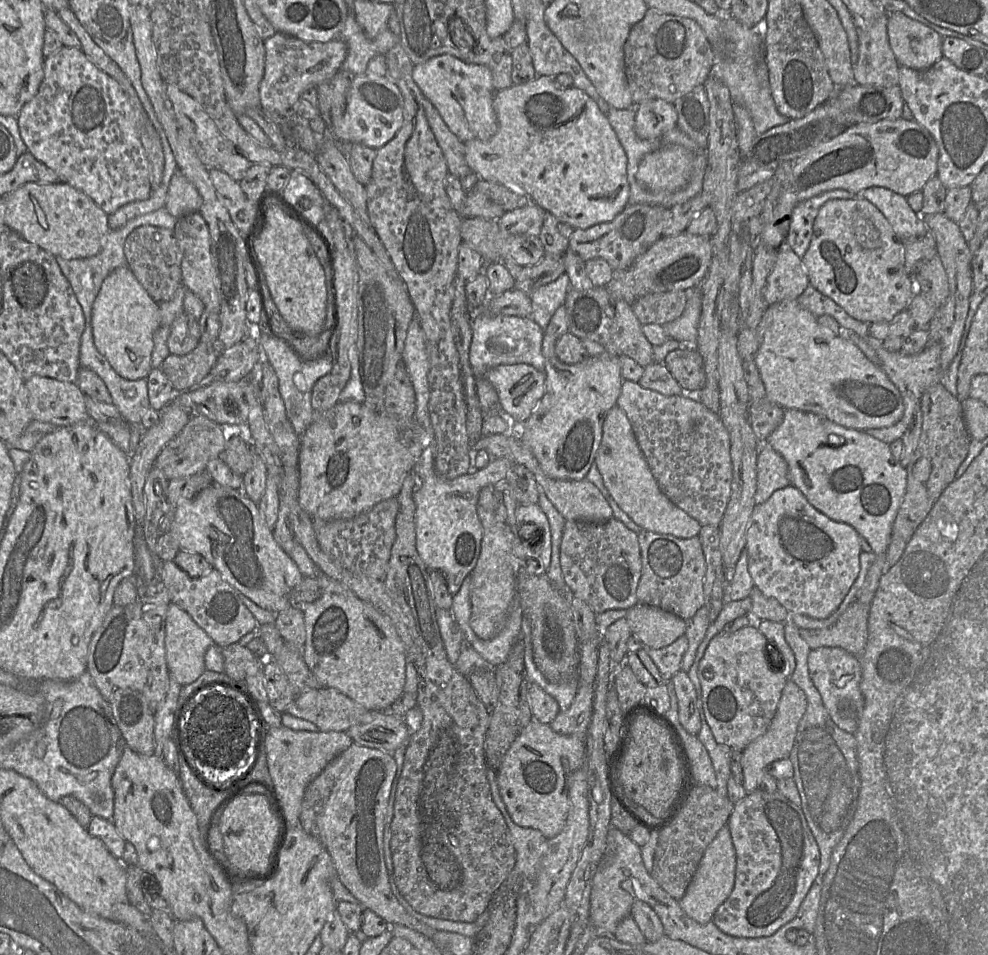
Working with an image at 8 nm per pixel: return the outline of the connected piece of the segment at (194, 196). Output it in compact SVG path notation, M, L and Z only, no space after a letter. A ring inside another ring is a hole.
M178 170L171 177L165 207L176 219L199 212L202 197L196 187Z

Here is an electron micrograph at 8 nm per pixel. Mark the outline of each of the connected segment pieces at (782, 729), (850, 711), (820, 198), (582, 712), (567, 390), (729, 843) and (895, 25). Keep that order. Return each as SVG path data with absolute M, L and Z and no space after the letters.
M789 679L783 689L777 712L771 725L763 735L754 740L743 750L743 785L748 793L760 788L764 773L774 762L784 758L790 758L798 727L806 709L807 697L805 692L794 681Z
M822 647L810 650L808 667L812 681L820 692L833 722L842 730L854 734L865 706L860 689L862 677L860 658L840 647Z
M835 189L798 203L792 212L786 245L798 256L803 257L809 248L814 222L820 208L832 199L848 199L858 196L860 195L844 189Z
M579 683L571 706L559 712L550 728L560 735L585 737L592 715L594 685Z
M565 304L553 314L544 329L542 353L545 361L545 393L538 406L520 427L519 438L527 446L546 475L556 479L580 480L585 476L594 462L602 439L603 423L608 411L617 405L621 393L623 378L618 356L608 352L600 356L590 356L577 364L565 364L555 353L555 345L561 335L569 331Z
M728 824L707 847L686 892L679 900L683 911L693 920L705 924L713 920L716 909L730 895L735 880L736 852Z
M902 12L889 14L887 30L890 47L901 66L923 70L943 57L943 37Z

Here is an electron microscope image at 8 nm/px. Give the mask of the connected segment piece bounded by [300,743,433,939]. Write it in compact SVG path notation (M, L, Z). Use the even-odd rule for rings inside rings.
M353 743L349 748L347 748L340 755L338 755L333 761L331 761L326 766L326 768L318 776L316 776L307 786L302 801L300 825L305 830L305 832L315 837L323 844L333 861L337 878L366 908L373 908L374 910L376 910L390 924L390 926L391 924L404 925L424 934L426 937L431 939L431 935L433 934L431 930L432 927L426 928L425 926L423 926L425 923L419 921L418 919L410 915L398 901L396 895L393 893L388 871L386 868L384 856L384 825L390 792L396 771L397 764L393 757L393 753L388 753L379 749L361 746L357 743Z

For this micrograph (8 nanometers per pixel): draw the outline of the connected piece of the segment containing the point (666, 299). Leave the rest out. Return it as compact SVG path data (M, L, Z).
M686 290L648 294L635 301L632 308L642 325L663 325L682 315L687 299Z

